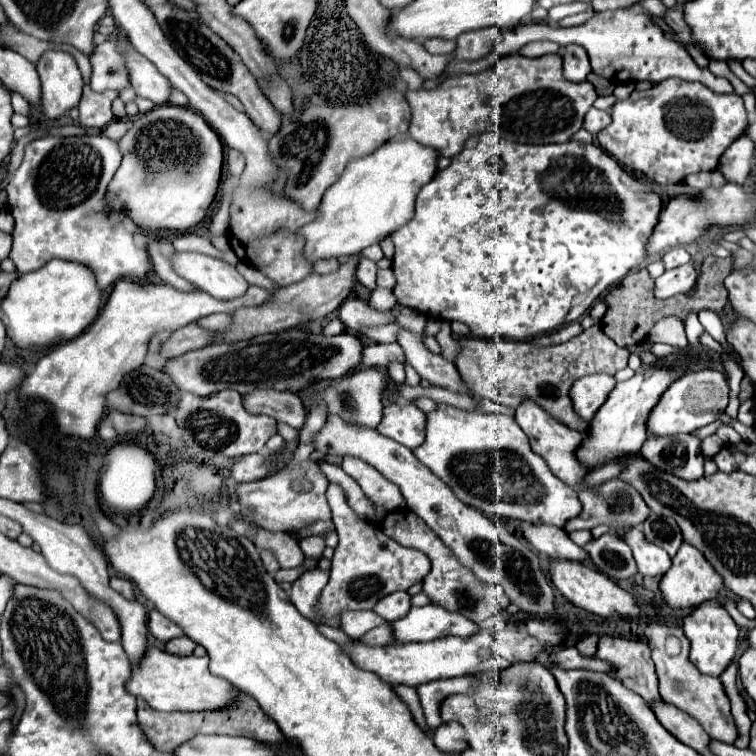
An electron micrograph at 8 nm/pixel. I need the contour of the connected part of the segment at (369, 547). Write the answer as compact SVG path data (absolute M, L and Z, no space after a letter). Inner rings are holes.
M329 484L327 500L337 526L339 544L331 562L329 582L319 600L319 612L329 626L337 628L343 610L371 610L379 598L397 590L409 590L413 584L423 582L431 570L431 562L421 550L399 546L395 540L387 538L379 526L359 520L359 516L349 508L341 486Z

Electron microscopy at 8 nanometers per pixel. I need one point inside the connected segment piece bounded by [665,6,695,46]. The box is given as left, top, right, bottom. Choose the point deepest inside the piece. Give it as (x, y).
(674, 20)

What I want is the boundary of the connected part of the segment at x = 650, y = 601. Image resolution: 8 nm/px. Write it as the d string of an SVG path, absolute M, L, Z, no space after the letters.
M633 584L633 588L635 588L637 598L643 604L643 614L653 622L653 624L649 624L649 628L645 628L645 638L647 638L647 644L651 650L651 660L655 662L655 668L657 668L661 698L665 702L677 706L679 710L687 712L689 716L693 716L711 738L733 744L737 740L739 732L733 722L729 698L725 696L721 680L697 674L699 670L695 670L695 666L691 666L691 662L689 662L689 640L683 634L683 630L663 624L663 614L655 606L655 594L651 590L643 590L641 584Z

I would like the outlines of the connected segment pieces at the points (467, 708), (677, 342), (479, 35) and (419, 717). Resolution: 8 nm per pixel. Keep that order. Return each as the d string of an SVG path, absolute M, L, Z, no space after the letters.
M457 694L457 696L451 696L443 702L441 718L443 718L443 722L453 722L453 720L461 722L461 724L473 722L475 718L479 718L479 708L471 696Z
M675 316L663 318L659 322L655 322L655 326L649 330L647 340L653 342L665 342L671 346L687 346L687 338L685 338L685 330L683 330L683 322Z
M495 26L463 32L457 38L455 60L479 60L493 52L493 44L499 38L501 38L501 30Z
M397 684L393 686L395 694L409 706L411 714L413 714L413 720L421 726L421 730L425 730L429 736L433 736L433 730L427 726L425 722L425 716L423 716L423 708L421 708L421 702L419 702L419 696L417 696L417 690L411 688L411 686L403 686L403 684Z

